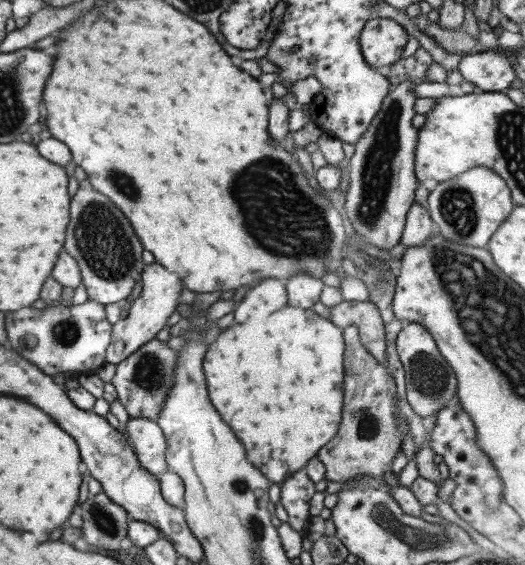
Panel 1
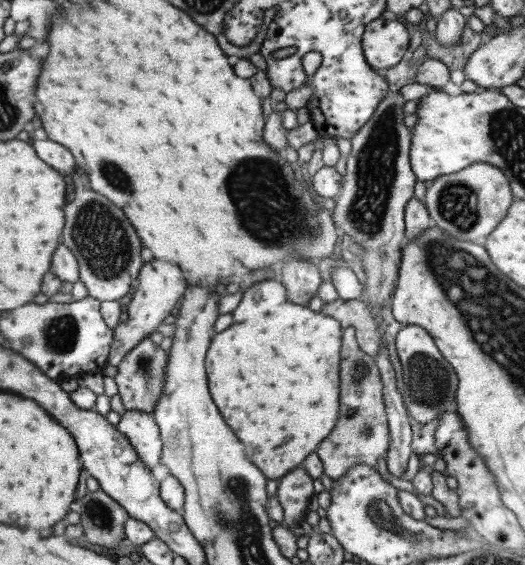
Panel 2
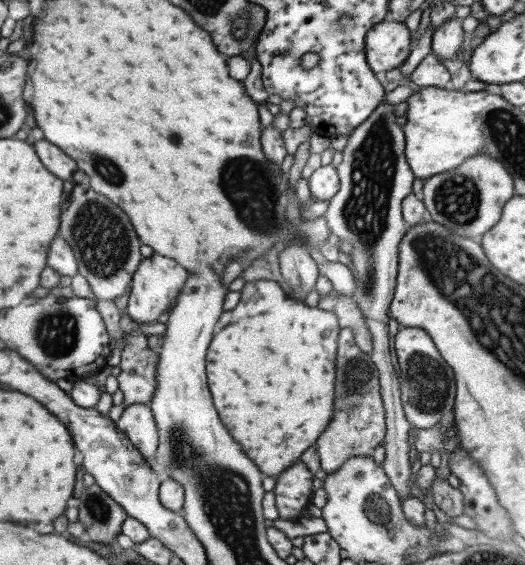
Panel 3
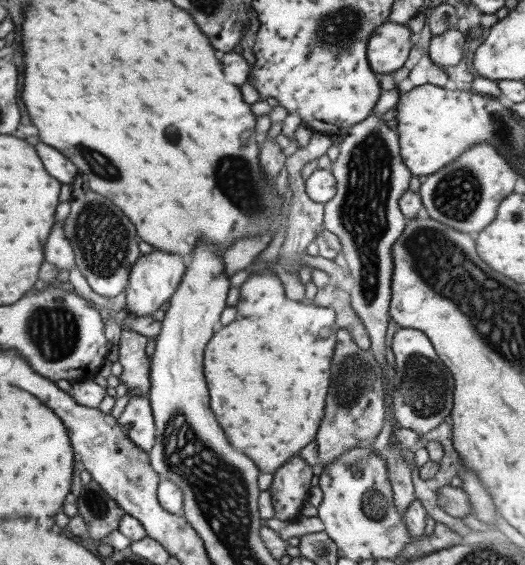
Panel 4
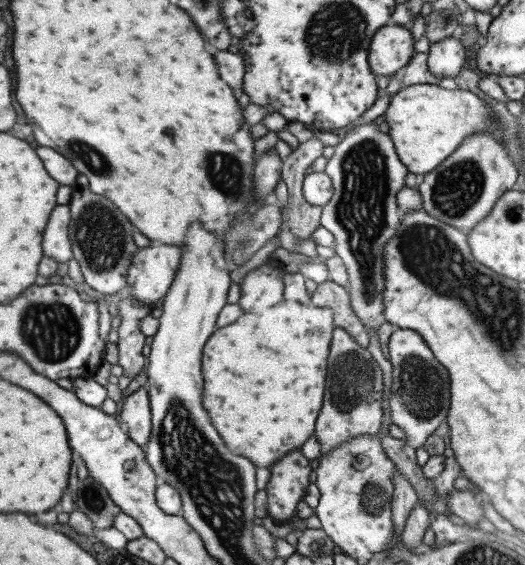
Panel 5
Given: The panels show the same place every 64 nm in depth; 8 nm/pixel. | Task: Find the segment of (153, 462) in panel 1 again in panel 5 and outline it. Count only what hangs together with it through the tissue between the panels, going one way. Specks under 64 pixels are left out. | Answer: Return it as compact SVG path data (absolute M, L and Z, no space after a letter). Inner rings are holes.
M145 386L139 387L122 402L120 426L137 446L145 446L151 432L150 404Z

